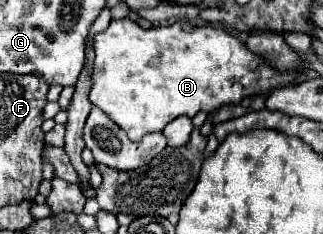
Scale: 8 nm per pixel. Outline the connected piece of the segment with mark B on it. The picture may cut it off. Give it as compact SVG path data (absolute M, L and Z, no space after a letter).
M128 17L112 19L106 31L94 35L94 53L90 101L120 125L128 133L130 141L140 141L146 133L162 131L180 115L194 117L198 111L210 113L226 103L238 103L246 95L270 93L274 85L296 77L296 71L280 73L272 69L262 57L250 53L244 43L220 27L196 27L192 31L184 31L180 25L168 25L142 29Z

